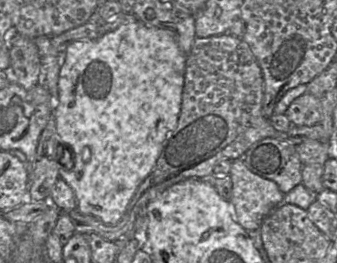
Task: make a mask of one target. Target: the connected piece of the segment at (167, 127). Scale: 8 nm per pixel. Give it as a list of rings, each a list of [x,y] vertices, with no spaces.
[[[140,21],[121,25],[97,39],[75,41],[66,48],[64,54],[58,79],[58,105],[54,109],[55,125],[59,136],[59,145],[56,149],[59,175],[72,188],[80,213],[93,216],[106,225],[116,225],[126,213],[141,183],[152,172],[166,139],[177,126],[182,107],[187,55],[181,50],[171,32],[147,26]]]

